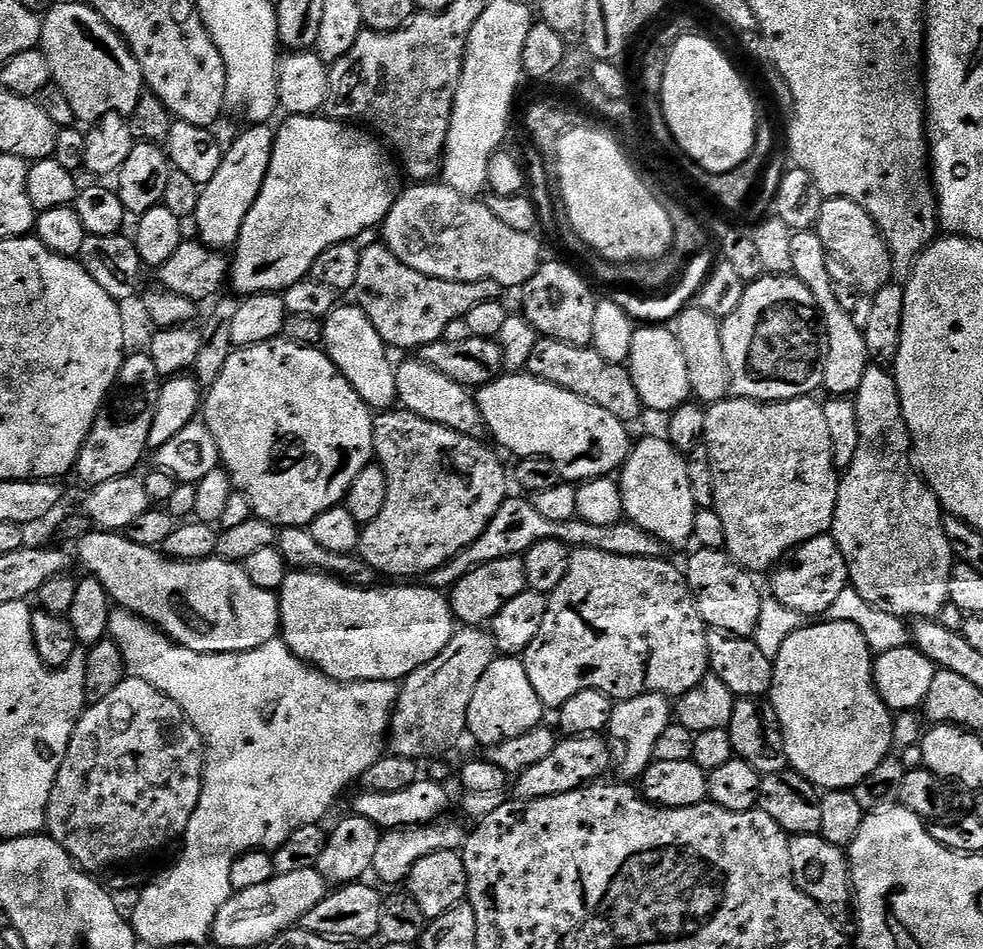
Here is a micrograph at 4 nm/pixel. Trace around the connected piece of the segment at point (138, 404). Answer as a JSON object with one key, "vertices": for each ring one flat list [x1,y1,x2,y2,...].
{"vertices":[[147,351,125,355,112,391,104,400,104,406,76,459,74,476,88,484,89,489,102,486,102,482,114,482,114,478,133,475,136,467,143,462,144,455,149,455,150,426,158,411,161,383,162,377,154,366,154,358]]}

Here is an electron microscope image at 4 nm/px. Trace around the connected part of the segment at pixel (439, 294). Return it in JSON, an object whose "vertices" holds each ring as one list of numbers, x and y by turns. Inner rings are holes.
{"vertices":[[383,242,360,250,354,300,366,318,374,322,374,330,382,334,384,343,392,350,418,350,430,342,443,340,450,322,467,318,478,302,500,300,501,296,500,284,493,280,463,284,418,274,418,270,410,270,410,266,403,264]]}

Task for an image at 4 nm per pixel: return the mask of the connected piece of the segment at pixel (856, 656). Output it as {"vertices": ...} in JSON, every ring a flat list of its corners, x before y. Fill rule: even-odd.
{"vertices":[[828,619,809,623,786,638,782,650,778,650,778,658,772,661,774,678,770,703,782,726,782,738,791,771,805,776,821,790,851,790,893,751,893,713,882,702,876,689,872,677,874,654,862,630,848,620]]}

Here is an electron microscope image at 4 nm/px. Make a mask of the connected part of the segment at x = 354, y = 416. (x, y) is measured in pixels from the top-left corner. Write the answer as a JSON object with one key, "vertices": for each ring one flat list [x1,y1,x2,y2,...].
{"vertices":[[277,338,270,342,262,342,258,346,249,348,237,348,226,358,226,366,222,374,218,374,218,382,214,382,207,389,202,400,202,422,214,434,214,442,218,442,220,451,220,462,225,472,232,479,232,487,237,493,240,492,248,499,252,507,251,515,257,520,265,520,276,525,277,529,298,526,307,528,326,510,343,505,348,498,350,486,354,486,354,478,366,470,368,464,373,463,374,453,372,451,372,422,374,419,373,409,369,408,367,402,359,396,346,382,346,378,334,366,334,362,324,353,323,347,310,344,299,344,287,338]]}

